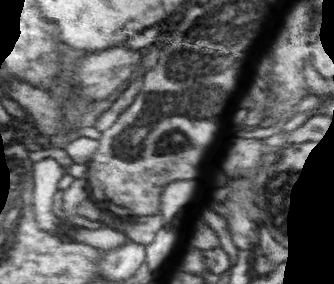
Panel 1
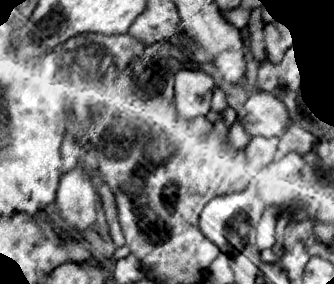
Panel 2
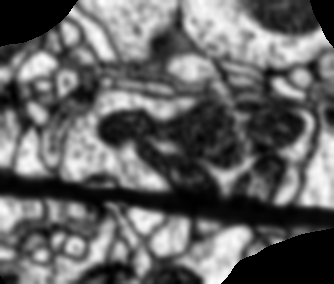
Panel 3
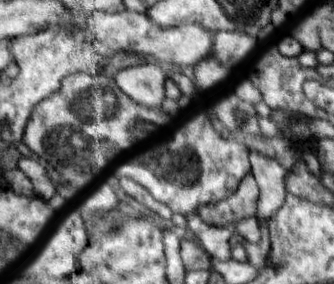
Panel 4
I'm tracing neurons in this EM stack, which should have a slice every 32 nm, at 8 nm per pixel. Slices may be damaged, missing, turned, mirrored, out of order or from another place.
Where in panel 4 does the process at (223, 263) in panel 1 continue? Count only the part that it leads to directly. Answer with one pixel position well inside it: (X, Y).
(289, 47)

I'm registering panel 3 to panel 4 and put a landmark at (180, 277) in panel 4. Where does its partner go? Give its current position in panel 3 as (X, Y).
(88, 30)

